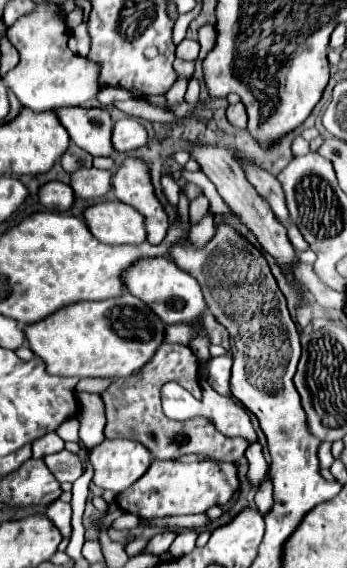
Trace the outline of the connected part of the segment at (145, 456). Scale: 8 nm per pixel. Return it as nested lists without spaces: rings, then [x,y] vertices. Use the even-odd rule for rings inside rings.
[[[104,439],[90,449],[88,457],[94,467],[94,485],[112,493],[126,491],[152,465],[150,451],[134,439]]]

